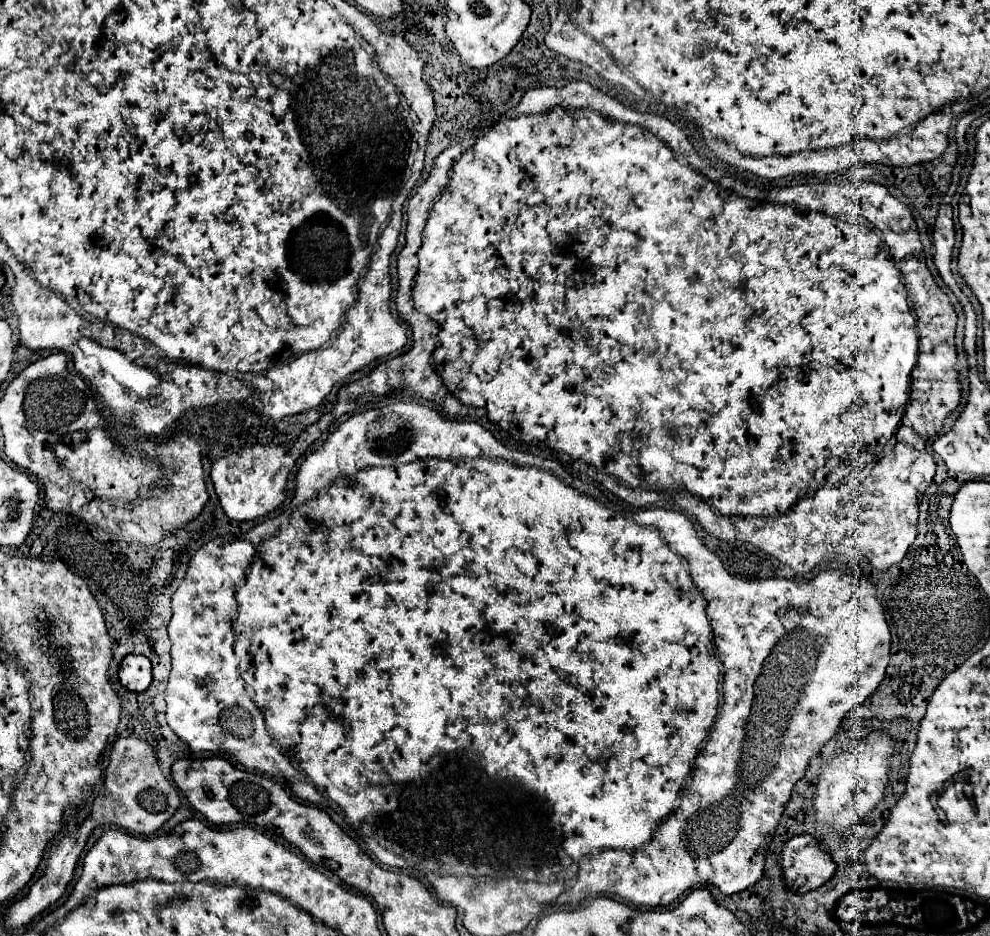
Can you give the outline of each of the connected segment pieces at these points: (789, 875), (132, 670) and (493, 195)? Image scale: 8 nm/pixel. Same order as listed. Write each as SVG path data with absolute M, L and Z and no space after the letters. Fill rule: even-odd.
M796 835L782 847L782 871L788 889L808 893L834 875L834 861L818 847L812 835Z
M126 655L120 665L118 677L128 691L142 693L152 683L152 665L144 655Z
M576 81L576 83L570 83L570 85L560 87L560 89L558 89L558 87L538 87L538 89L530 89L530 91L524 93L522 101L518 103L518 111L520 111L520 113L530 113L530 115L520 115L520 117L514 117L514 119L500 121L500 123L496 123L494 127L490 127L486 132L481 134L477 140L476 137L472 135L470 139L464 139L462 143L454 143L454 145L450 145L448 149L444 149L444 151L436 157L434 169L432 169L430 177L426 179L426 183L420 185L418 191L416 191L416 195L410 199L410 203L408 203L406 247L404 247L404 249L400 251L400 255L398 255L400 287L398 287L398 295L396 295L396 305L398 305L398 313L402 315L402 319L408 321L410 327L412 327L412 331L414 331L414 345L412 345L412 349L410 349L406 355L400 355L400 357L390 359L390 361L386 361L386 363L380 363L368 377L364 377L364 379L358 381L358 383L350 383L350 385L346 385L346 387L340 391L340 395L342 395L340 401L344 401L344 403L348 401L348 405L350 405L348 413L356 411L358 405L366 405L368 401L374 401L374 399L380 399L380 397L390 397L390 395L396 395L396 393L402 393L402 397L406 397L406 399L426 399L426 401L432 401L432 403L436 403L436 405L442 405L442 403L446 401L448 389L450 389L452 395L454 395L460 403L472 405L472 407L484 407L484 409L488 411L488 419L490 419L490 421L498 423L504 431L510 431L512 435L518 435L522 441L526 441L526 443L542 443L542 445L546 445L546 447L550 447L550 449L554 449L554 451L564 451L564 453L568 453L570 457L582 459L582 461L586 461L588 465L594 465L594 467L598 467L598 469L606 469L606 477L602 475L602 477L600 477L600 483L604 483L614 495L618 495L620 499L628 501L628 503L634 505L634 507L646 507L646 505L654 503L656 497L654 497L654 493L650 493L650 491L668 491L668 489L670 489L670 491L680 491L680 485L684 485L686 491L698 495L698 497L692 495L692 515L700 521L700 525L702 525L710 535L714 535L714 537L718 537L718 539L726 539L726 541L738 539L738 541L752 543L754 547L762 549L764 553L768 553L768 555L776 557L778 561L790 565L790 567L792 567L796 573L800 573L800 575L806 575L818 566L820 566L820 572L826 569L840 569L846 571L847 566L848 573L862 573L858 564L862 558L865 558L869 564L872 567L876 567L878 571L884 571L884 569L889 569L892 565L899 563L906 556L910 545L912 545L912 541L914 541L914 537L916 537L918 503L920 503L920 497L924 495L926 487L930 485L930 481L932 481L932 477L934 477L934 469L936 469L936 463L934 463L932 455L926 451L924 441L920 443L918 439L930 439L932 435L936 435L938 429L944 425L946 417L960 405L960 399L962 399L960 375L958 375L958 371L956 371L958 351L956 351L956 343L954 343L954 335L956 335L956 313L954 313L954 307L952 307L948 295L936 285L932 273L930 273L928 267L926 267L926 259L924 259L924 253L922 253L924 249L922 249L922 243L920 243L920 237L918 237L918 231L916 231L916 221L914 221L910 209L908 209L904 203L900 203L896 197L892 197L884 185L872 183L872 181L868 181L868 183L866 183L866 181L852 181L852 183L846 183L845 185L808 183L792 187L792 189L788 189L788 187L776 188L776 191L770 191L770 193L768 193L766 201L754 201L754 199L740 197L740 195L736 195L734 191L724 191L722 187L716 187L708 177L704 177L702 173L698 173L696 169L690 169L688 165L678 163L674 151L676 151L682 159L688 159L690 155L694 155L692 145L688 143L688 139L686 139L686 135L682 133L680 127L676 127L674 123L670 123L670 121L664 119L664 117L654 117L654 115L636 113L634 109L624 107L624 105L618 103L616 99L608 97L606 93L594 89L590 83L584 83L584 81ZM450 171L452 171L450 187L448 187L446 193L434 203L434 199L436 199L436 197L440 195L440 191L446 187L448 177L450 177ZM788 203L796 203L796 205L802 205L802 207L812 209L812 211L808 211L808 213L804 215L802 211L796 211L796 209L794 209L792 205L788 205ZM854 217L862 217L862 219L866 219L870 225L874 225L874 227L882 233L884 241L882 241L882 237L876 233L876 229L872 229L870 225L842 221L842 219L854 219ZM888 441L896 441L896 447L894 447L891 453L884 452L884 445L886 445ZM872 463L874 463L874 466L868 477L866 477L866 475L860 477L860 473L852 473L853 471L859 472L863 470L866 465L872 465ZM724 515L778 515L778 517L724 517Z

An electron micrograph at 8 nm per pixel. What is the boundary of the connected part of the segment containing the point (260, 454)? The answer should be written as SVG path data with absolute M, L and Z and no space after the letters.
M271 443L242 447L236 453L216 459L212 463L210 479L224 513L228 513L230 519L234 521L252 521L256 517L262 517L278 509L286 499L288 475L298 458L298 451L294 449L292 443L284 443L284 445Z

